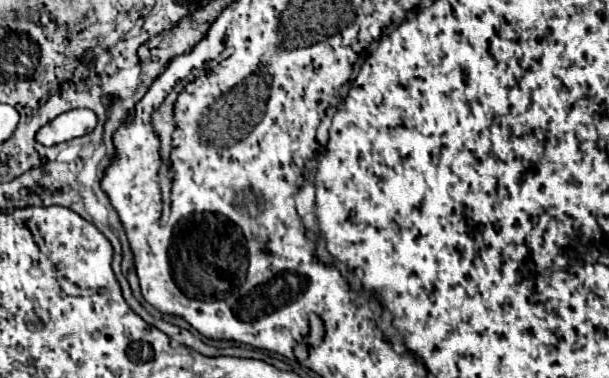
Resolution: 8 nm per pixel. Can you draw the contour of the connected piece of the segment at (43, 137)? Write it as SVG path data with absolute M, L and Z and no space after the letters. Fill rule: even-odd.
M70 110L64 112L62 116L56 116L54 120L50 120L50 124L46 124L44 128L38 130L36 140L44 146L54 146L78 136L86 136L90 134L98 124L98 118L92 110Z

